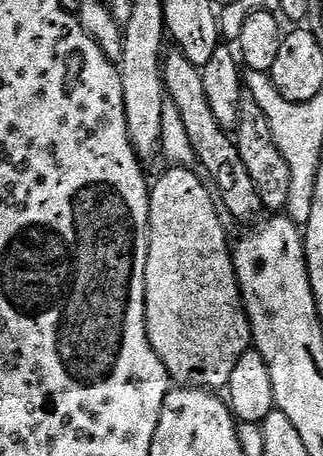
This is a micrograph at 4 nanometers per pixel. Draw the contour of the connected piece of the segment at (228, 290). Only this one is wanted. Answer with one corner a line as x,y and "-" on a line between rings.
168,167
167,172
159,176
159,181
150,185
151,201
149,202
149,226
147,227
147,265
145,266
145,318
147,319
147,333
149,342
161,358
168,376
176,385
188,388
206,388
208,390
226,389
229,374
233,374
233,366
237,366
237,358
245,354
253,344
251,339
251,323
243,305
243,295
239,289
239,279
235,273
235,258
233,244
227,241
227,232
223,229
221,212
214,208
213,201
209,198
209,191
205,190
201,178
189,169

